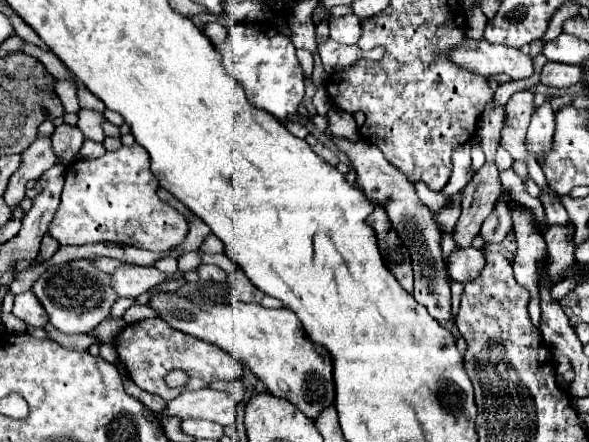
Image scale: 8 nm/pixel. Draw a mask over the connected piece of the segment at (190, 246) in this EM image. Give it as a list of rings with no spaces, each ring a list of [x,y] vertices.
[[[194,216],[194,218],[190,220],[190,224],[192,224],[192,228],[190,228],[190,232],[188,232],[186,240],[184,240],[180,246],[176,246],[176,248],[168,250],[168,252],[166,252],[168,256],[178,258],[178,256],[180,256],[180,254],[184,254],[184,252],[198,250],[198,248],[200,248],[200,244],[202,244],[202,240],[210,234],[210,228],[208,228],[200,218],[196,218],[196,216]]]

